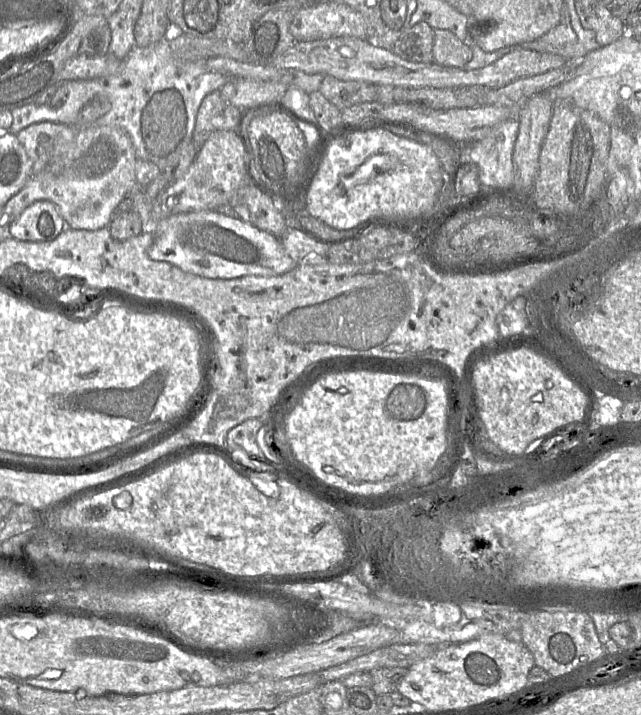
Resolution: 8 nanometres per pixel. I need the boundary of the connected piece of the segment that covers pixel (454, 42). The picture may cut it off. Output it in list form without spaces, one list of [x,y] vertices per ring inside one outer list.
[[[434,29],[434,62],[449,67],[463,68],[472,59],[471,47],[448,30]]]

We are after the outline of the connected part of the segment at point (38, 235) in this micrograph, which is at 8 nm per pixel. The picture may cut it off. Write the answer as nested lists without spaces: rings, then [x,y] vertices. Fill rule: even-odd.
[[[39,200],[11,224],[10,235],[16,240],[45,242],[54,240],[66,228],[57,206],[51,201]]]

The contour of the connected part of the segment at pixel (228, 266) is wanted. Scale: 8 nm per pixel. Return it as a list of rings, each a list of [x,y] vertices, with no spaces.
[[[217,211],[178,213],[160,220],[148,255],[152,260],[168,262],[184,272],[223,280],[277,276],[294,269],[301,262],[289,257],[278,237]]]

